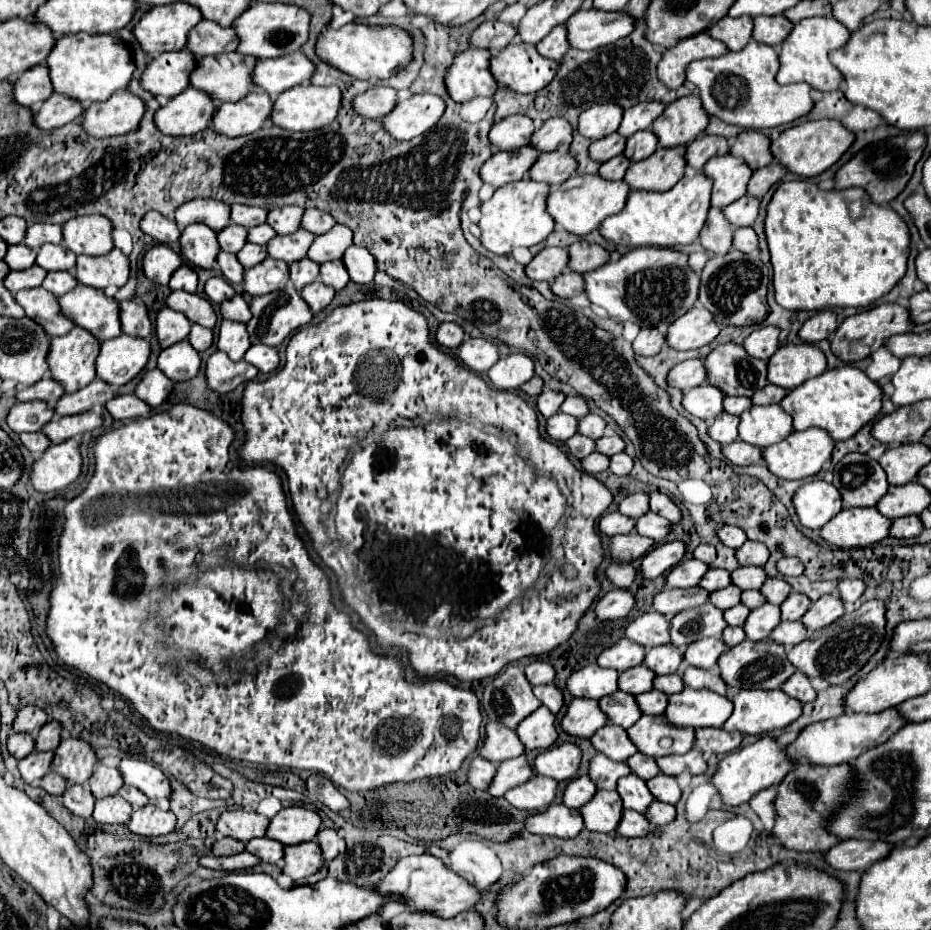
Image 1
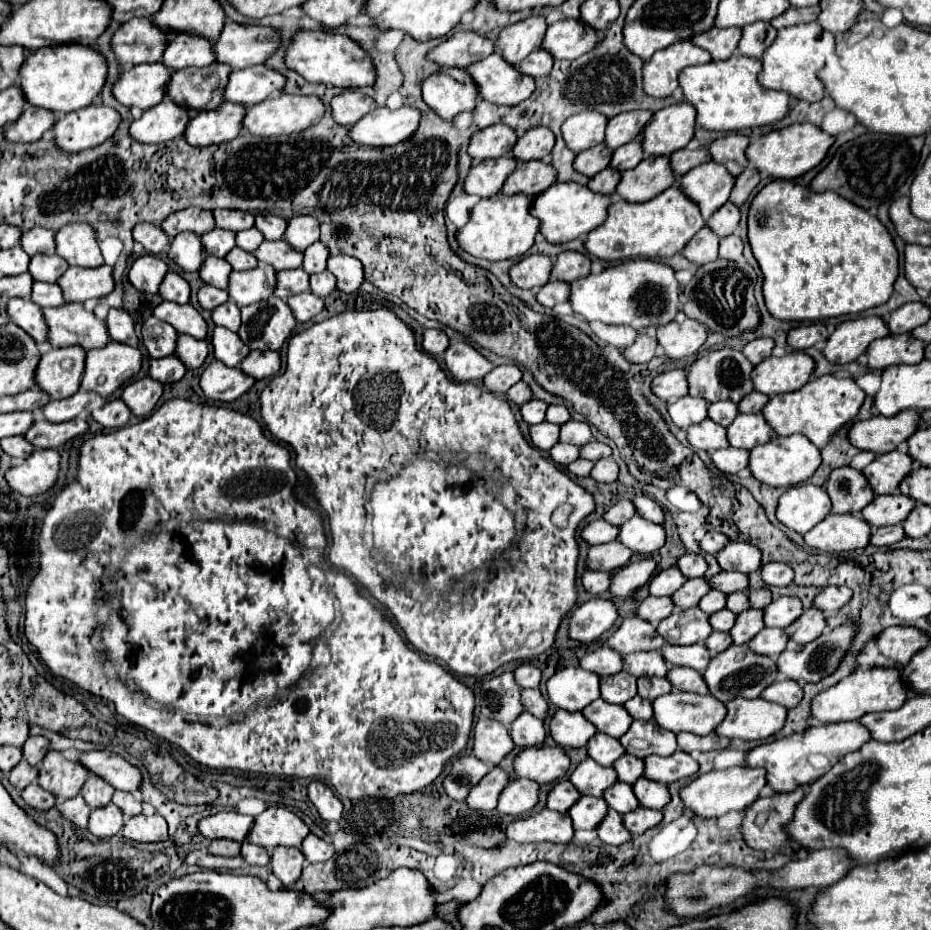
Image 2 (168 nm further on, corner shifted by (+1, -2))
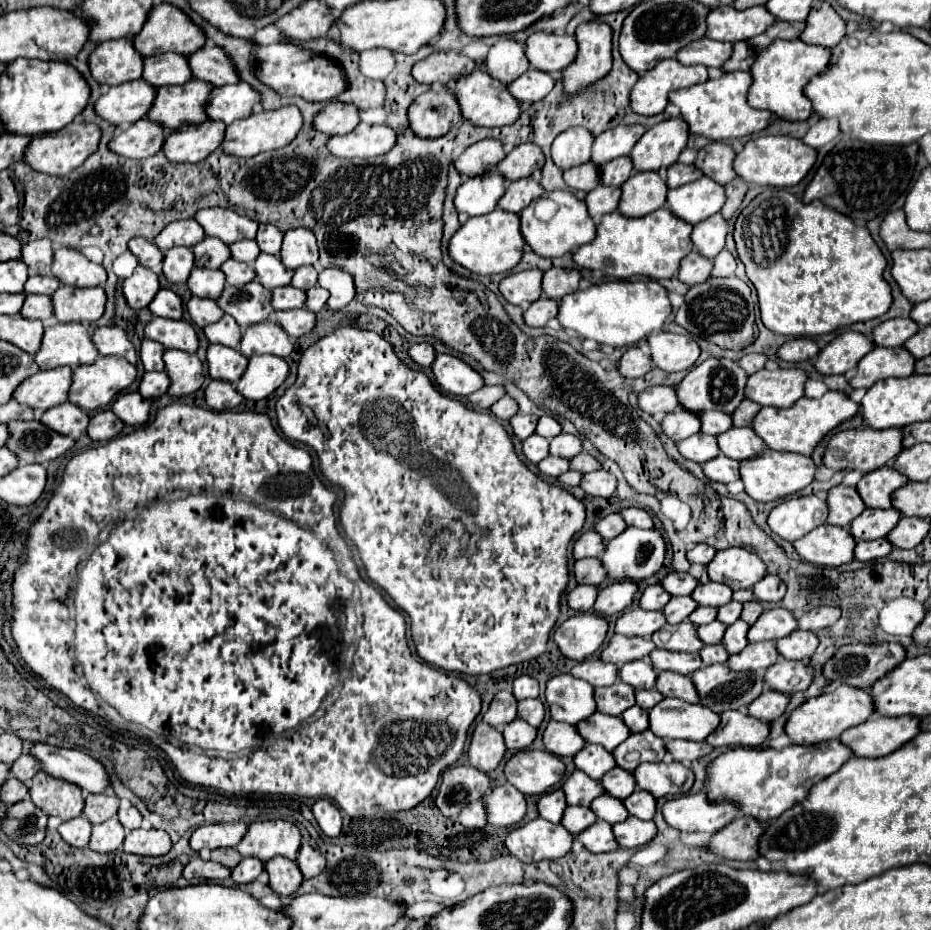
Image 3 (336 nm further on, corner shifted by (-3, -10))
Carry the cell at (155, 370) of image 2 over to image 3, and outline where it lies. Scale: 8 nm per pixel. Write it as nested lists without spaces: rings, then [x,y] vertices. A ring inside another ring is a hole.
[[[165,370],[163,372],[147,372],[139,384],[139,392],[145,398],[159,398],[161,394],[167,392],[171,386],[171,380],[167,380]]]

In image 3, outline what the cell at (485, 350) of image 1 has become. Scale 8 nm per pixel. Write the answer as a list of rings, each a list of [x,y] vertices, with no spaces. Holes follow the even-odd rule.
[[[437,354],[433,362],[433,374],[441,390],[455,396],[469,396],[485,386],[479,372],[451,354]]]

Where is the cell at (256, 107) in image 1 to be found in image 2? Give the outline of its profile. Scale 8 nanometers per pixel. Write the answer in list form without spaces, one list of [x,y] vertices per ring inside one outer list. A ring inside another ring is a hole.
[[[221,104],[209,112],[195,112],[187,122],[183,138],[191,146],[213,146],[233,140],[239,134],[239,120],[245,108],[239,104]]]

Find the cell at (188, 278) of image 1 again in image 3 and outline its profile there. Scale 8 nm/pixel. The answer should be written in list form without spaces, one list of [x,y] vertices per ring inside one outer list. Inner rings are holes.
[[[161,288],[153,298],[153,302],[149,304],[149,310],[153,312],[153,316],[179,320],[183,318],[183,300],[173,290]]]

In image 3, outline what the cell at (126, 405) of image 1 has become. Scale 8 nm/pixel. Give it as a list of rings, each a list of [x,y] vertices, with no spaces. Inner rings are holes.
[[[101,410],[97,412],[91,422],[89,422],[89,428],[87,428],[87,434],[99,442],[99,440],[111,440],[115,438],[117,434],[121,434],[123,430],[123,422],[115,416],[113,410]]]

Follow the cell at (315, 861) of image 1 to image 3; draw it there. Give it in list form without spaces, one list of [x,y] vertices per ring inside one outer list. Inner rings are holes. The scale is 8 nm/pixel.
[[[275,856],[269,862],[265,862],[265,870],[269,872],[269,886],[279,896],[295,894],[303,882],[303,874],[299,872],[299,866],[283,856]]]

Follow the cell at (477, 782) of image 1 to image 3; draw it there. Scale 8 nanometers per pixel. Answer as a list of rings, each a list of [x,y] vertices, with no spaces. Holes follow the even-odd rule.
[[[455,764],[441,774],[435,804],[445,816],[455,818],[465,804],[481,798],[487,790],[489,778],[485,772],[473,768],[471,764]]]

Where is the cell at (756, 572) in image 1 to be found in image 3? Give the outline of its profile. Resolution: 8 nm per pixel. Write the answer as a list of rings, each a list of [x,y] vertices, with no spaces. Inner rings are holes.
[[[707,582],[707,584],[699,584],[691,596],[697,600],[699,606],[717,606],[719,608],[733,598],[733,590],[719,582]]]

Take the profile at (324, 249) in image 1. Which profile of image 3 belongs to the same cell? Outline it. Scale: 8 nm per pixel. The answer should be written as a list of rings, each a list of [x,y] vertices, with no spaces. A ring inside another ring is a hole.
[[[303,266],[303,268],[297,268],[295,270],[295,276],[291,280],[291,284],[295,288],[303,288],[303,290],[309,290],[313,286],[317,286],[317,278],[319,278],[319,272],[315,266]]]

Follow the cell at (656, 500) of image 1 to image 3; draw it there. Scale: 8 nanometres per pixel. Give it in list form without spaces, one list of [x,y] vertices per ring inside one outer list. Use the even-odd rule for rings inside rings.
[[[627,508],[621,510],[623,520],[627,522],[627,526],[637,526],[637,528],[653,528],[653,518],[647,510],[643,508]]]

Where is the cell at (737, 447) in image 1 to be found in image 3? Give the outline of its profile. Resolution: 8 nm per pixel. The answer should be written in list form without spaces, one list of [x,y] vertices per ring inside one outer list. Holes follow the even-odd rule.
[[[721,454],[713,460],[709,460],[707,464],[703,464],[703,472],[713,482],[723,482],[723,484],[735,482],[735,480],[739,480],[739,462]]]

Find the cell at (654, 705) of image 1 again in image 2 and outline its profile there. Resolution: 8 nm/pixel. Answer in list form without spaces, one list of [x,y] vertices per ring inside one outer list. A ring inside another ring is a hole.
[[[635,696],[635,698],[627,700],[627,704],[623,704],[623,708],[631,714],[633,720],[651,720],[653,718],[651,702],[641,698],[641,696]]]

